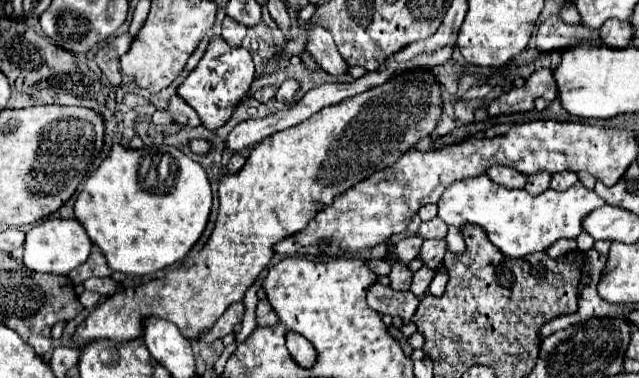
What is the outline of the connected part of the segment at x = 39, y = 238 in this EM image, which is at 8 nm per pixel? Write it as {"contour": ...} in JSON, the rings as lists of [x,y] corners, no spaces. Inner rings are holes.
{"contour":[[[47,220],[35,224],[25,238],[25,254],[23,264],[33,272],[47,272],[47,274],[61,274],[67,276],[71,270],[81,266],[91,254],[93,242],[87,236],[85,228],[73,220]]]}

